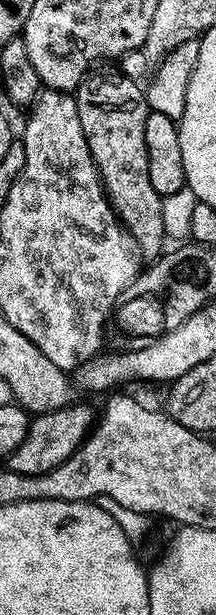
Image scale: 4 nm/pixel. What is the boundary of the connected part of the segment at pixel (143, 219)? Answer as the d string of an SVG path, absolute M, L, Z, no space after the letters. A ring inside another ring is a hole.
M98 71L84 76L73 93L77 118L81 118L81 130L85 130L89 154L93 154L103 189L120 224L139 247L140 257L155 258L164 251L165 237L161 226L163 197L153 190L153 182L149 182L149 158L145 150L147 97L144 89L138 88L129 77L119 72Z

